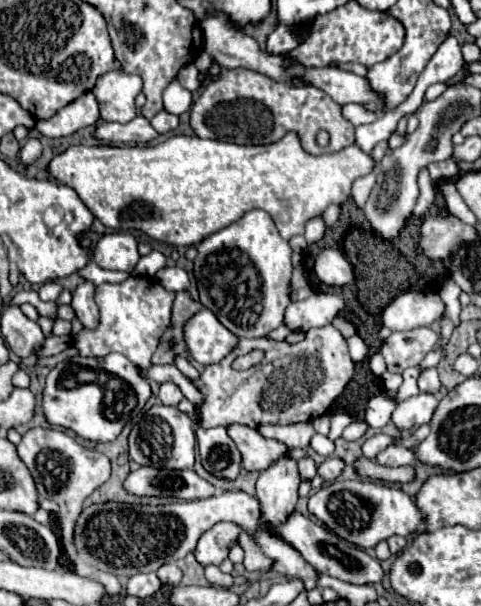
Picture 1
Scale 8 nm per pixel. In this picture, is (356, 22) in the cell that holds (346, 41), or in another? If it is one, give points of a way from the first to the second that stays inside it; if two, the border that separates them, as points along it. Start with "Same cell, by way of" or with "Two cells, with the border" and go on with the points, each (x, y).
Same cell, by way of (347, 30)

